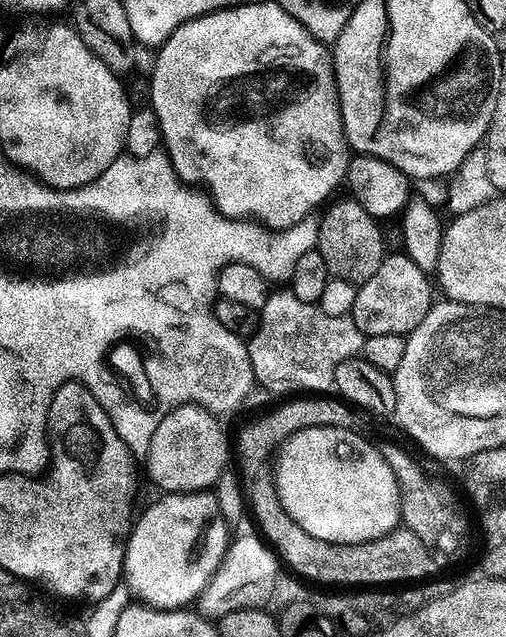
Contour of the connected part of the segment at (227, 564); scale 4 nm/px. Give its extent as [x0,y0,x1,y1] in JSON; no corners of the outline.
[194,532,282,619]

